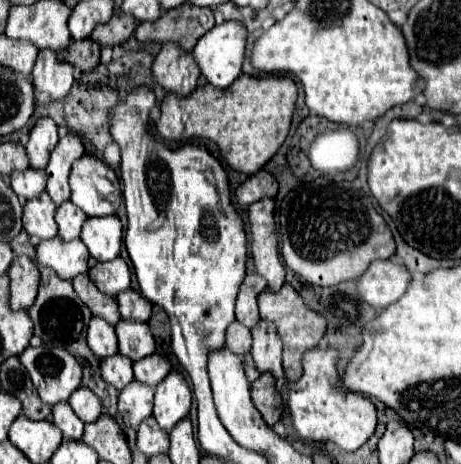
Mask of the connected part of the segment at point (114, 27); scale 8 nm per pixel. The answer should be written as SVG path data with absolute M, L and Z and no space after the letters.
M113 16L109 24L103 24L103 28L97 28L91 34L91 40L95 40L101 48L105 46L115 48L115 46L125 44L131 38L135 26L137 22L131 16Z

